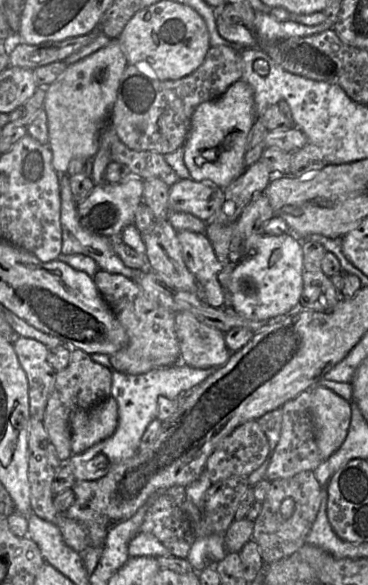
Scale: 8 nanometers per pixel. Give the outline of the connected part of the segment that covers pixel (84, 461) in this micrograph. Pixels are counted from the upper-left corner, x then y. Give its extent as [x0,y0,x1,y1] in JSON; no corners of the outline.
[66,353,216,481]

